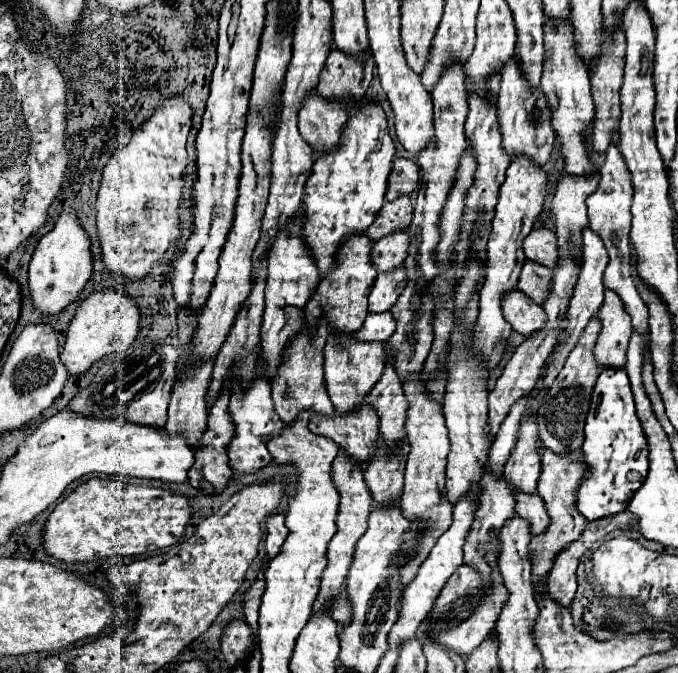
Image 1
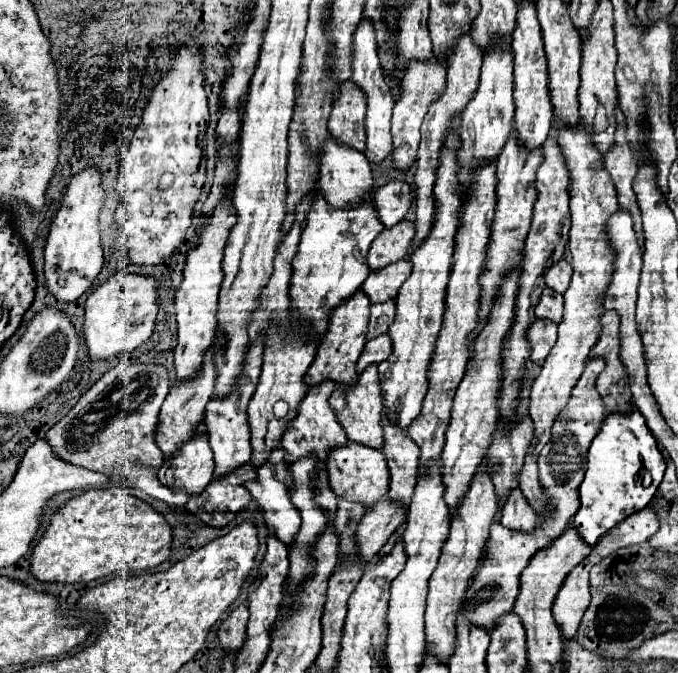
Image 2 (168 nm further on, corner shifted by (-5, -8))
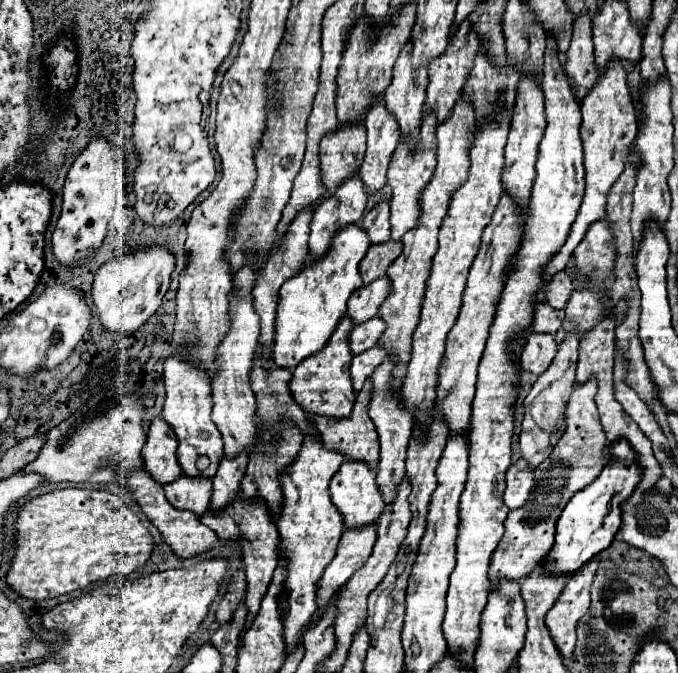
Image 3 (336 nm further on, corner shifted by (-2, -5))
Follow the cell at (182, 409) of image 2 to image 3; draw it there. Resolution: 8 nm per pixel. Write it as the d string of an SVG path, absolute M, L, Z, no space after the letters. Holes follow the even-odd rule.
M154 417L146 445L142 449L142 459L146 463L146 471L162 485L182 475L176 449L178 449L178 439L170 423L166 423L162 417Z

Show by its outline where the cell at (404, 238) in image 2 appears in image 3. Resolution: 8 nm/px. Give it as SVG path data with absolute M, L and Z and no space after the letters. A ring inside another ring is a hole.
M386 241L378 245L370 245L366 257L360 261L360 275L364 283L370 283L378 277L384 277L390 263L402 253L402 241Z

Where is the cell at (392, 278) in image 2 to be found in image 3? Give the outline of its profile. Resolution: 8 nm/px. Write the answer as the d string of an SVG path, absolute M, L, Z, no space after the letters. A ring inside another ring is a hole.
M388 275L356 289L352 297L348 299L348 315L354 319L354 323L362 323L374 317L378 313L378 307L384 303L386 295L390 295L390 277Z

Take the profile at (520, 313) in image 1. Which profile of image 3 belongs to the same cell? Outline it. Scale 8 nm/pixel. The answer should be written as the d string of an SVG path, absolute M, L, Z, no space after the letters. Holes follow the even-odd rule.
M532 331L522 347L522 355L520 355L520 365L522 369L542 375L546 371L546 367L552 363L554 355L556 355L558 347L554 343L552 335L542 335Z

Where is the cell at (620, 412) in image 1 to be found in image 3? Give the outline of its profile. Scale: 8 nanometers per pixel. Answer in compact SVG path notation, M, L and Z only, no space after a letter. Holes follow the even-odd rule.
M618 439L606 445L608 461L602 473L582 491L578 491L570 503L564 507L556 525L556 543L546 557L546 569L560 573L574 573L594 555L610 547L616 531L622 523L622 503L634 493L634 487L642 479L642 465L638 463L638 453L630 447L626 439Z

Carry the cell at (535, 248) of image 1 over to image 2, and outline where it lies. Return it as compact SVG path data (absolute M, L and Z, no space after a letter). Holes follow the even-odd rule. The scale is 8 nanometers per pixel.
M563 258L561 262L557 262L555 266L551 266L545 274L545 284L551 288L551 290L557 290L559 294L565 294L565 290L569 288L569 282L571 282L571 274L573 274L573 268L569 266L569 262Z

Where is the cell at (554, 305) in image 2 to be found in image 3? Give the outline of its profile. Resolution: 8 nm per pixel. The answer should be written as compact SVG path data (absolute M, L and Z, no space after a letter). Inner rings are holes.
M542 301L540 305L536 305L534 321L532 321L532 331L552 333L554 335L554 331L558 331L558 327L562 325L562 319L564 319L562 309L554 309L546 301Z

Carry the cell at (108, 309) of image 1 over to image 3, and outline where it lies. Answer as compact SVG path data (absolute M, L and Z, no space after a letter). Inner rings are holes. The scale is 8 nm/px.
M152 245L134 255L116 257L104 263L92 283L92 303L98 319L106 331L138 331L148 317L156 313L162 303L164 289L170 285L170 273L174 269L174 255L168 245Z

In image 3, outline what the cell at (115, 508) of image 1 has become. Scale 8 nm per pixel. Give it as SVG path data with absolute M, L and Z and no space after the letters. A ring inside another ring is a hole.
M58 489L36 497L22 507L16 527L18 545L6 581L28 599L50 599L84 589L94 581L108 579L110 575L130 575L150 559L154 549L150 531L132 509L122 507L122 497L100 489Z

